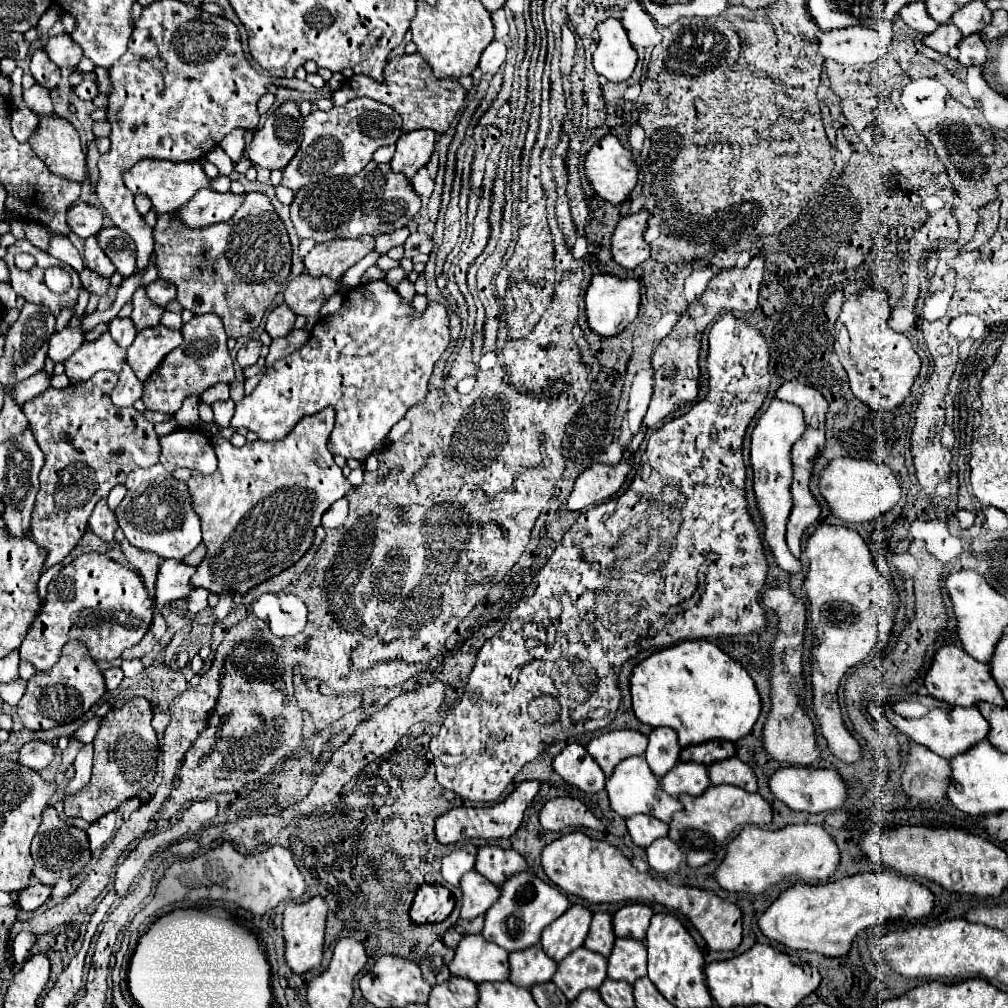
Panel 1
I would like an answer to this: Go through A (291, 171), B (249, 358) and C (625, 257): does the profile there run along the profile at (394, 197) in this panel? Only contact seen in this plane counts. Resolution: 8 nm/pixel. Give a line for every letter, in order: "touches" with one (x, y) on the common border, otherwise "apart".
A: touches (334, 176)
B: apart
C: apart

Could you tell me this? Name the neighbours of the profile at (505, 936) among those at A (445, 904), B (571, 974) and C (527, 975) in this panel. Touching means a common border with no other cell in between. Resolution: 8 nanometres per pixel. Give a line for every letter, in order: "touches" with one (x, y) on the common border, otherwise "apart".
A: apart
B: apart
C: touches (525, 948)

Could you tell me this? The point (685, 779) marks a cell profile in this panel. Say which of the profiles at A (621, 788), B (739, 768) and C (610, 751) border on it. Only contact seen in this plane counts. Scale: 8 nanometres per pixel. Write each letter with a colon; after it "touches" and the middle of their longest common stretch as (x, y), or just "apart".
A: touches (665, 790)
B: touches (709, 776)
C: apart

